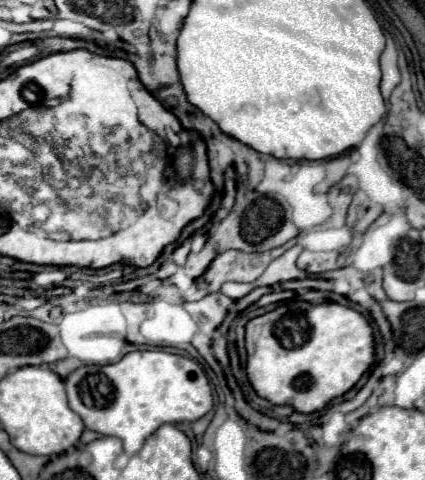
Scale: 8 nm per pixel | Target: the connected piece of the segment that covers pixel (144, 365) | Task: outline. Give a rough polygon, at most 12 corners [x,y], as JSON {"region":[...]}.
{"region":[[137,350],[65,380],[85,428],[131,456],[213,408],[203,368]]}

